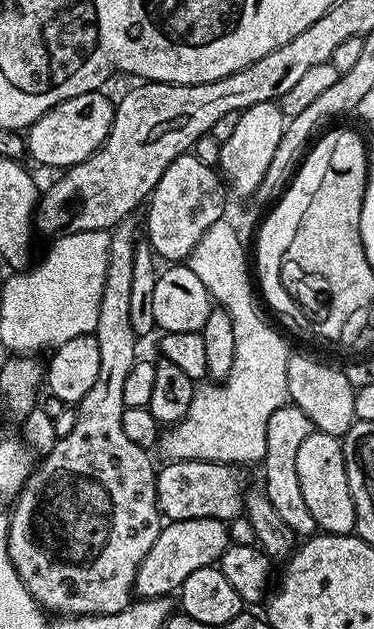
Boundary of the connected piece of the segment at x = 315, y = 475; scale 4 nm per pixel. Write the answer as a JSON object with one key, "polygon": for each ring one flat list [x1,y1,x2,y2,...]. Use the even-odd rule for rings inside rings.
{"polygon":[[313,431,299,446,295,461,299,470,299,487,303,490,303,502,311,510,318,529,322,533,334,532,337,536,348,536,357,527,355,502,351,498,351,486,347,486,347,466,343,458,341,440,326,432]]}

